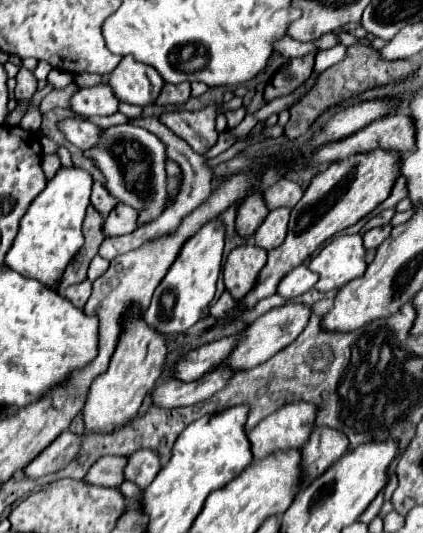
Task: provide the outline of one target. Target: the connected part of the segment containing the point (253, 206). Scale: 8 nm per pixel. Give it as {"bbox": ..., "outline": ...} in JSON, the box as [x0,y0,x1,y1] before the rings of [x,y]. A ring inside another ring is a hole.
{"bbox":[235,192,267,238],"outline":[[[253,192],[249,196],[249,200],[245,200],[239,208],[237,208],[237,216],[235,218],[235,230],[241,238],[249,238],[255,234],[255,230],[261,226],[261,222],[267,216],[267,206],[263,202],[263,196]]]}

